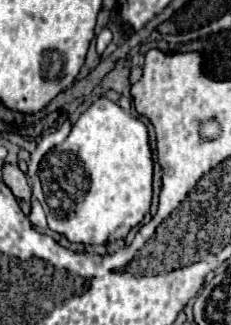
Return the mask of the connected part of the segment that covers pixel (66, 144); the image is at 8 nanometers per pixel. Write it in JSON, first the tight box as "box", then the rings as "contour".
{"box":[34,98,152,244],"contour":[[[98,98],[76,120],[68,138],[42,158],[38,178],[40,192],[34,192],[34,198],[40,200],[48,216],[50,230],[80,244],[106,244],[126,238],[128,230],[142,222],[152,202],[152,154],[148,146],[148,130],[138,118],[124,112],[116,102]]]}

